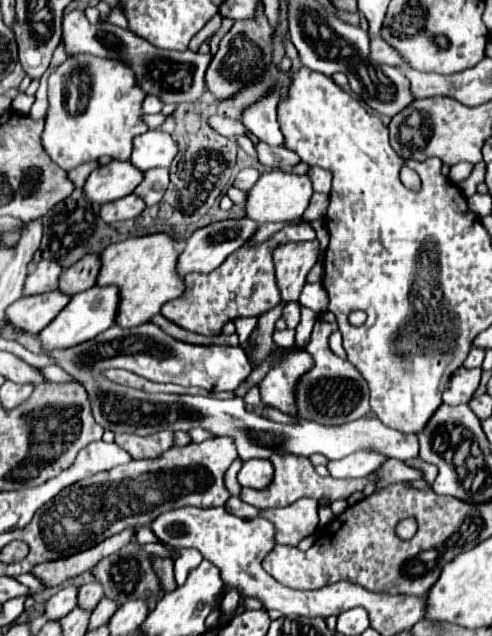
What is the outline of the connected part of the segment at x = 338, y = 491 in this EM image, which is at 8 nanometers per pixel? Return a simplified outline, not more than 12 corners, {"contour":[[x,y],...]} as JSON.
{"contour":[[272,455],[270,487],[242,487],[240,499],[259,509],[300,497],[342,499],[376,485],[376,475],[320,477],[306,457]]}

